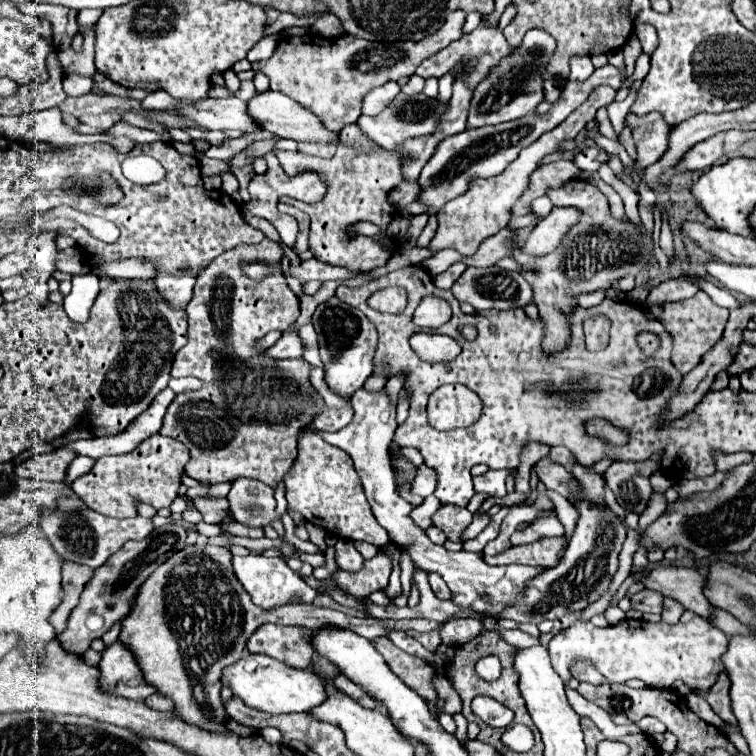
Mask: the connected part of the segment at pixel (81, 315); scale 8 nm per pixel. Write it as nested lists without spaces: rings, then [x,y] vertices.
[[[76,274],[72,276],[72,290],[64,296],[64,310],[72,321],[82,323],[88,319],[90,306],[98,296],[100,280],[94,274]]]

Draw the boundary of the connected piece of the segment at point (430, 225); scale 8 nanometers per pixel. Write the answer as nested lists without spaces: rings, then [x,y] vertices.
[[[435,215],[430,216],[427,225],[423,229],[422,233],[420,234],[417,240],[417,246],[420,248],[427,248],[430,241],[436,234],[438,228],[438,222]]]

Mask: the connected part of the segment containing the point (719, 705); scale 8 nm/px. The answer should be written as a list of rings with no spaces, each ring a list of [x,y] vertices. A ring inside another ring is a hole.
[[[726,672],[720,674],[718,682],[714,684],[714,688],[708,692],[708,694],[700,694],[708,700],[708,704],[712,706],[712,710],[730,726],[738,726],[738,720],[736,716],[732,714],[732,708],[730,708],[730,678]]]

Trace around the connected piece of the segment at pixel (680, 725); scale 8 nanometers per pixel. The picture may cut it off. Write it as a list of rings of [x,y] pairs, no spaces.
[[[580,684],[578,688],[578,694],[582,694],[588,702],[594,702],[598,704],[600,708],[604,708],[606,712],[620,712],[624,714],[628,720],[632,722],[638,722],[642,720],[644,716],[654,716],[658,718],[660,722],[666,724],[668,732],[672,732],[678,740],[676,750],[684,750],[688,754],[704,754],[708,748],[714,748],[714,746],[722,746],[726,748],[730,754],[736,752],[734,744],[726,738],[726,734],[722,730],[718,730],[716,726],[700,720],[688,706],[686,706],[686,698],[680,696],[678,692],[674,690],[658,690],[658,688],[640,688],[640,690],[634,690],[634,688],[628,688],[626,684],[600,684],[600,686],[592,686],[592,684]]]

